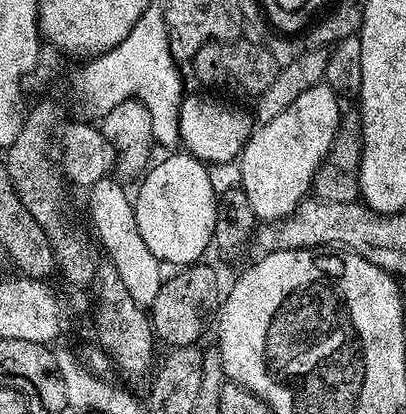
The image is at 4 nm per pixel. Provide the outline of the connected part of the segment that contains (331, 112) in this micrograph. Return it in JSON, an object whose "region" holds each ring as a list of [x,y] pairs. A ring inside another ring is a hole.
{"region":[[[326,81],[305,89],[285,113],[273,121],[259,123],[249,136],[237,162],[239,181],[256,216],[282,217],[291,214],[308,198],[315,181],[315,171],[326,159],[341,126],[340,96]],[[267,215],[267,216],[263,216]]]}

